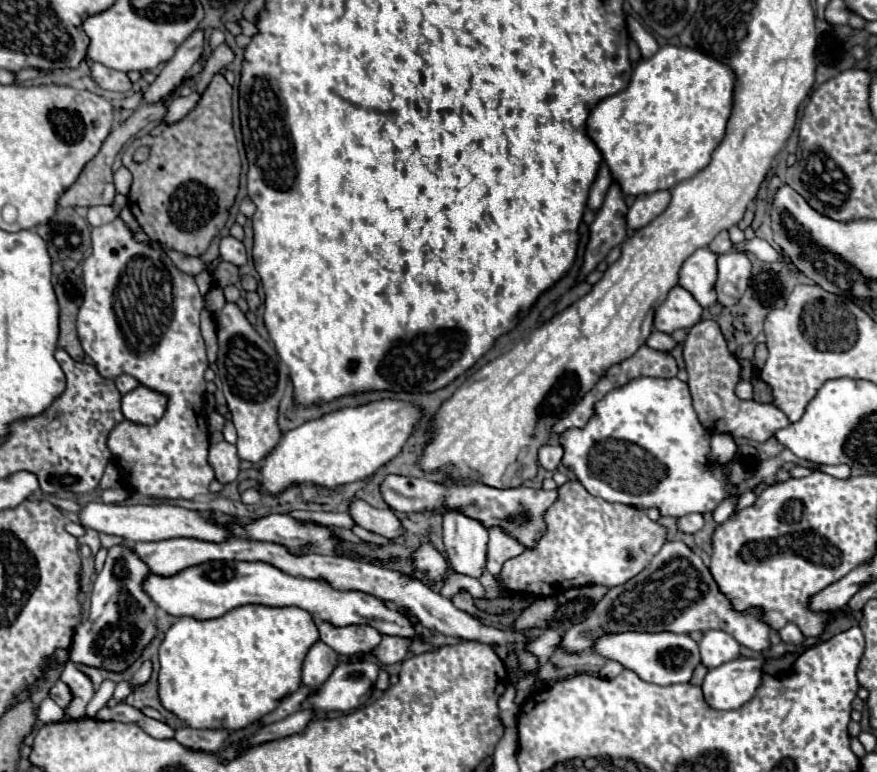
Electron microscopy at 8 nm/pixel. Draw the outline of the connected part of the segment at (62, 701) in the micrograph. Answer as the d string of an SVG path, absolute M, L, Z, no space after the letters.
M57 680L57 682L53 684L53 688L49 690L49 696L51 696L61 708L67 708L67 706L71 704L71 700L73 700L73 694L71 694L69 686L65 686L65 682L61 682L61 680Z

